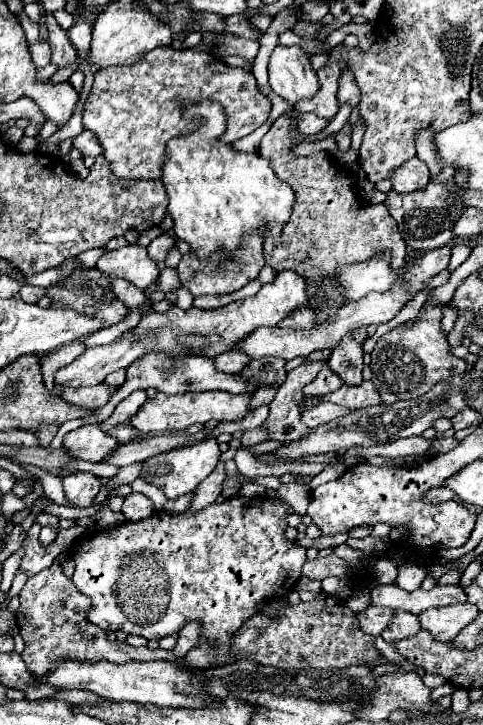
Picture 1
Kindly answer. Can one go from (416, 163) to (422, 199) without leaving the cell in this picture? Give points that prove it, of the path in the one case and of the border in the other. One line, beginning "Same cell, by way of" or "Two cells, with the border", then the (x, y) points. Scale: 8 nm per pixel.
Two cells, with the border (393, 190), (395, 190), (395, 192), (399, 194), (415, 193), (417, 190), (422, 190), (423, 188), (425, 188), (425, 186), (431, 181)

